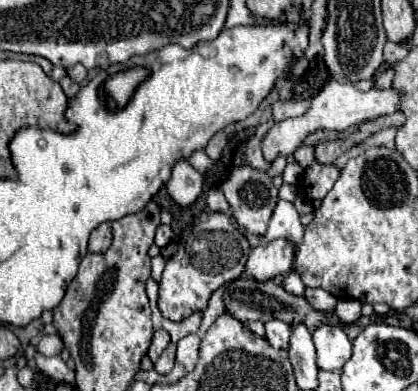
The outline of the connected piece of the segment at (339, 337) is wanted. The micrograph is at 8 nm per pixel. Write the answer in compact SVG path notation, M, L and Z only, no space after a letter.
M323 324L313 332L317 348L317 366L321 370L341 370L351 358L351 340L339 326Z

